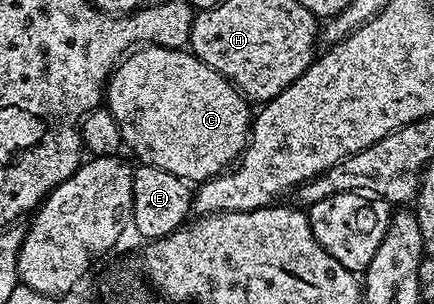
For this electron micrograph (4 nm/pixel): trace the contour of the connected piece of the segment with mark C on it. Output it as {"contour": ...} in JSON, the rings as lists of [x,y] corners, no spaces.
{"contour":[[[153,46],[133,49],[111,74],[104,104],[112,118],[116,118],[123,145],[138,155],[138,164],[168,170],[168,174],[176,174],[187,182],[211,180],[213,176],[222,175],[242,155],[250,138],[252,112],[246,109],[246,97],[189,50]]]}

